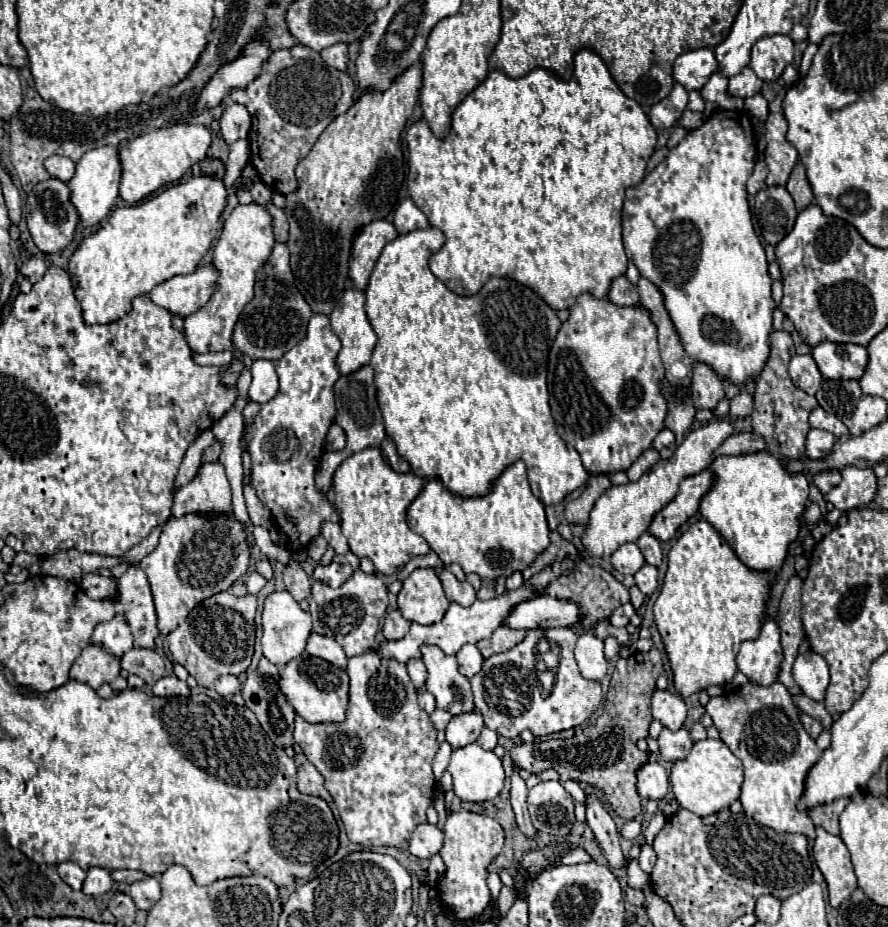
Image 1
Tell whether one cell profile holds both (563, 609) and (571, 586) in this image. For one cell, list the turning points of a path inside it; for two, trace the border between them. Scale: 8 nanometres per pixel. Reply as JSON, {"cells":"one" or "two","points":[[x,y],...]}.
{"cells":"two","points":[[546,595],[565,600],[574,600],[576,603],[580,603],[583,619],[575,628]]}

